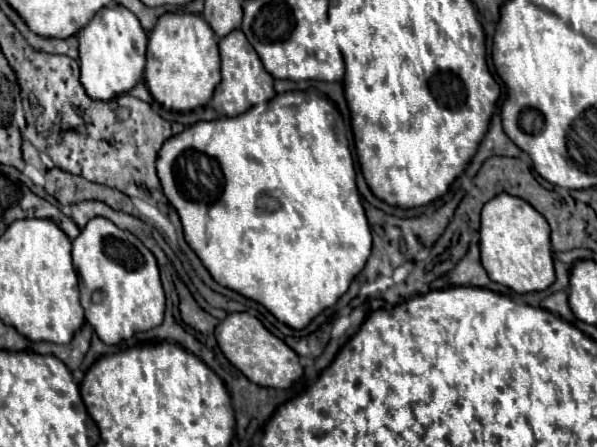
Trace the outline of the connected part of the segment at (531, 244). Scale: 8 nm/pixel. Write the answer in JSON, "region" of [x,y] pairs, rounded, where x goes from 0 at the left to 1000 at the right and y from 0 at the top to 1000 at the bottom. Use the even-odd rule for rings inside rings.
{"region":[[[836,432],[809,459],[802,512],[806,588],[816,615],[863,655],[889,655],[916,647],[930,629],[926,570],[920,544],[920,503],[879,445]]]}

